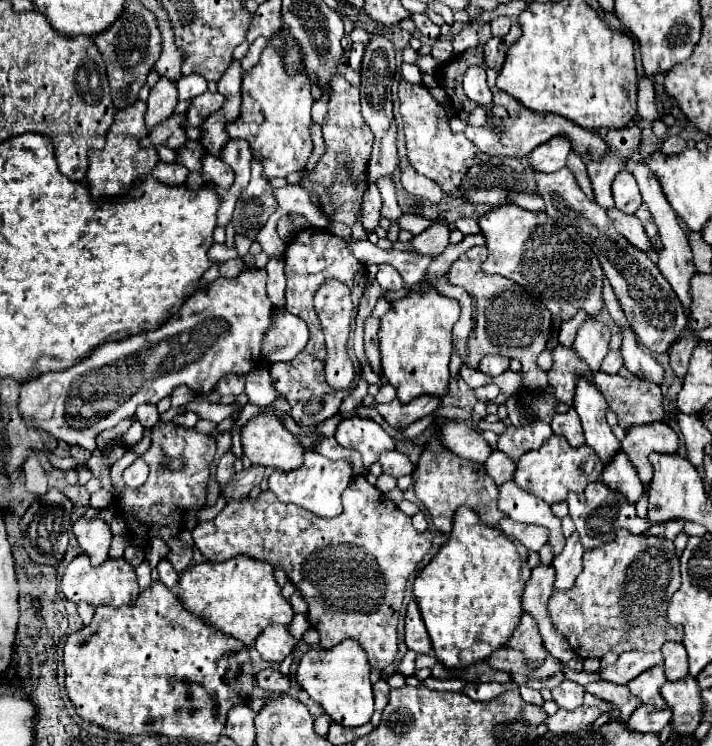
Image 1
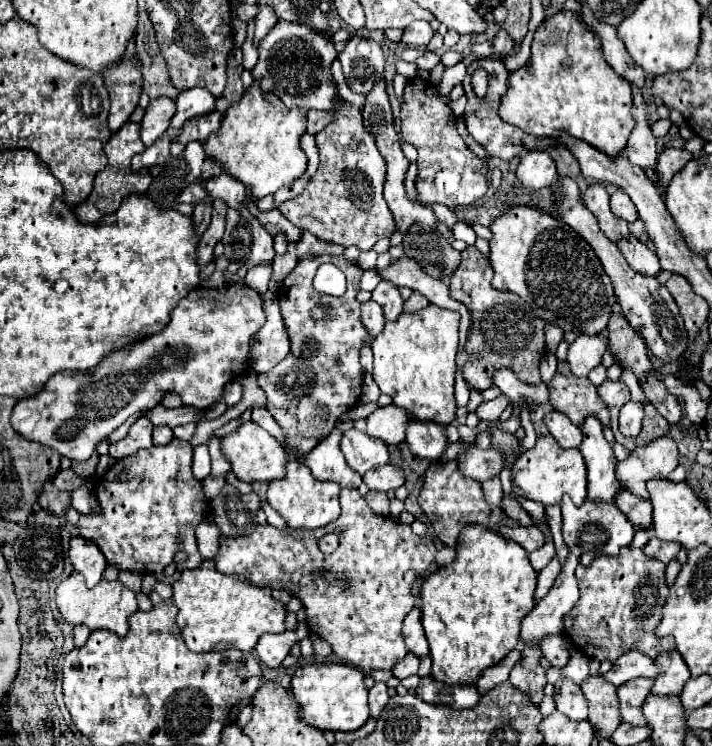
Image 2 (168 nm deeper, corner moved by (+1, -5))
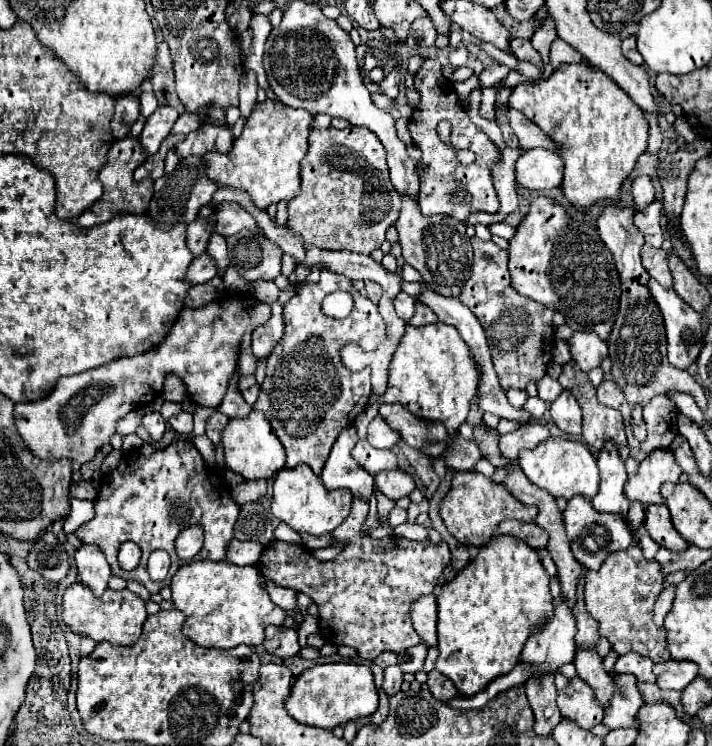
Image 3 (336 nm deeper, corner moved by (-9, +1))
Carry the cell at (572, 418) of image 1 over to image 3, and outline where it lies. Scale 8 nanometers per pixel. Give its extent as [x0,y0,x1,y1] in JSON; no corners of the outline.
[551,390,581,436]

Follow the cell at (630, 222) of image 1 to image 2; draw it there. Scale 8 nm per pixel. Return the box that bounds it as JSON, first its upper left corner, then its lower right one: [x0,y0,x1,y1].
[617,238,661,276]

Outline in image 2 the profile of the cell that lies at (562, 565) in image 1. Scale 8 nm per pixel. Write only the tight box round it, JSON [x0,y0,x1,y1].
[521,554,579,644]

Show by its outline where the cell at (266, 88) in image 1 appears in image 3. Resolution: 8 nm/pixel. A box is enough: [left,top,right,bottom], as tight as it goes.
[205,98,313,210]

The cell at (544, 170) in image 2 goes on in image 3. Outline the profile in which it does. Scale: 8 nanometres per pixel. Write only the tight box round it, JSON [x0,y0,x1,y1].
[515,148,563,190]

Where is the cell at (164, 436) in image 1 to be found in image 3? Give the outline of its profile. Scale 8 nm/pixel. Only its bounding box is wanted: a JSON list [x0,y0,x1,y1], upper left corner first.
[77,440,239,594]

